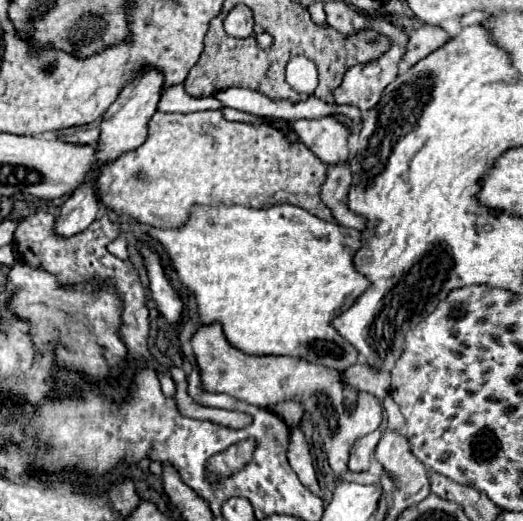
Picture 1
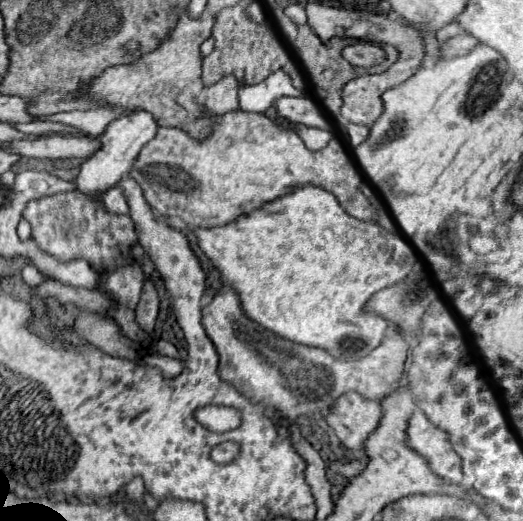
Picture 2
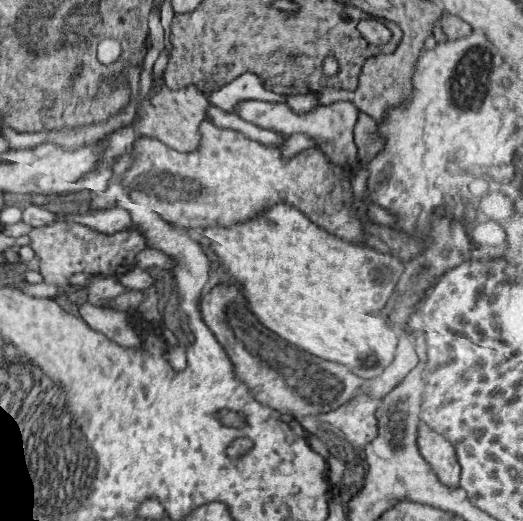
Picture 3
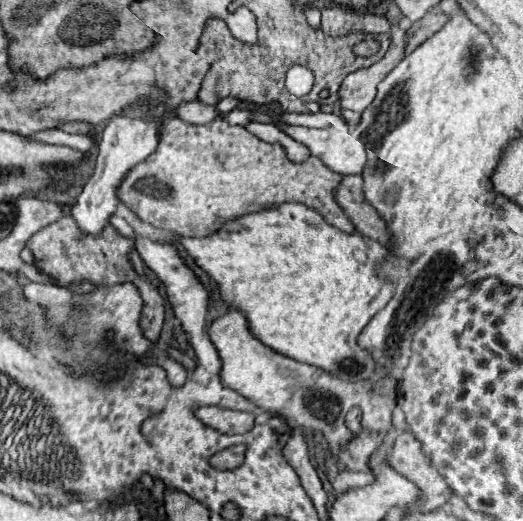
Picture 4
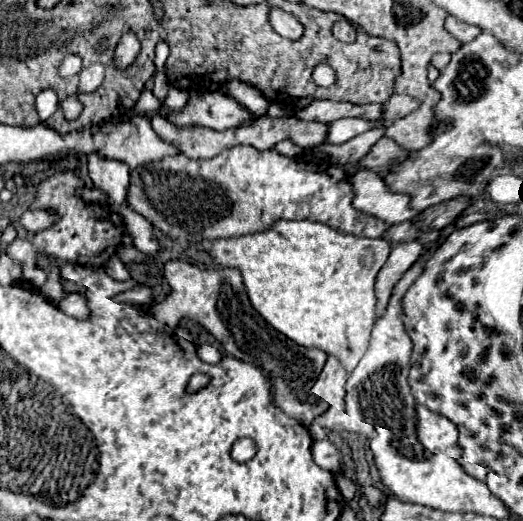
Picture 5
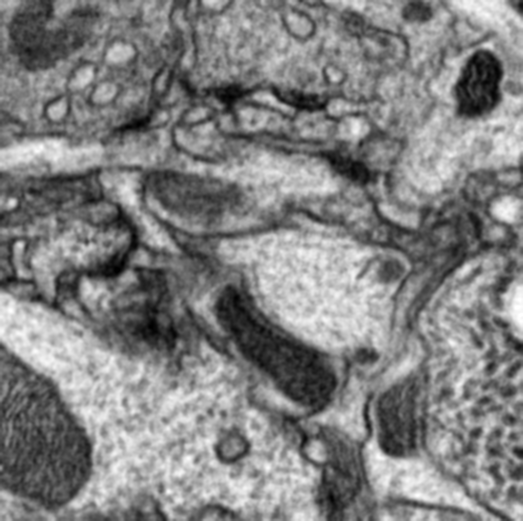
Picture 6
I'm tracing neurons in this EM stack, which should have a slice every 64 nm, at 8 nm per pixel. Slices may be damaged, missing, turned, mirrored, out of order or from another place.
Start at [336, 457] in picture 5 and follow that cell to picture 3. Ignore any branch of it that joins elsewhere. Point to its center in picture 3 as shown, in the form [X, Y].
[320, 447]

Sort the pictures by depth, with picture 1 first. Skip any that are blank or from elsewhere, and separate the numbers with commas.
1, 4, 2, 3, 6, 5

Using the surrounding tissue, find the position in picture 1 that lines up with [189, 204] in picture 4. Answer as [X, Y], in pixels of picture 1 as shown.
[179, 192]

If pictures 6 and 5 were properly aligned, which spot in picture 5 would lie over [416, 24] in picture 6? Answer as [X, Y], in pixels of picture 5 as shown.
[407, 29]

